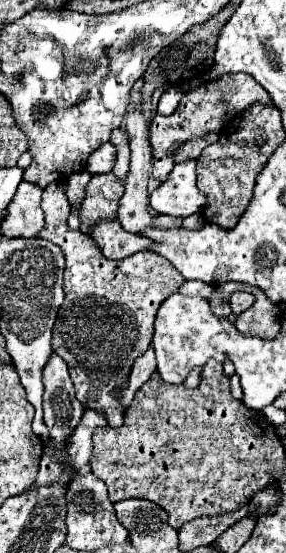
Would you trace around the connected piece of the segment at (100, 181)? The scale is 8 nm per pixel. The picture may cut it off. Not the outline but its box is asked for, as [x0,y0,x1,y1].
[79,172,123,232]

